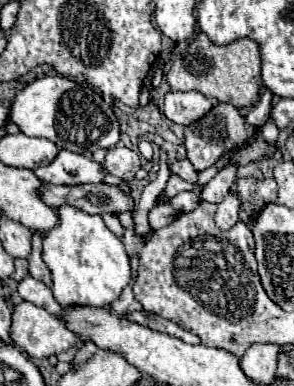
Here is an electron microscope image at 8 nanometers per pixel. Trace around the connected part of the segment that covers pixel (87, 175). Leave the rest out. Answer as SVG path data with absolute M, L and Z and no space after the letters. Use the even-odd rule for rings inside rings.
M62 149L52 163L48 165L40 165L36 169L32 169L34 175L38 175L38 179L42 179L44 183L52 183L52 185L82 185L82 183L100 183L106 173L102 171L102 167L78 153L70 153L66 149Z

